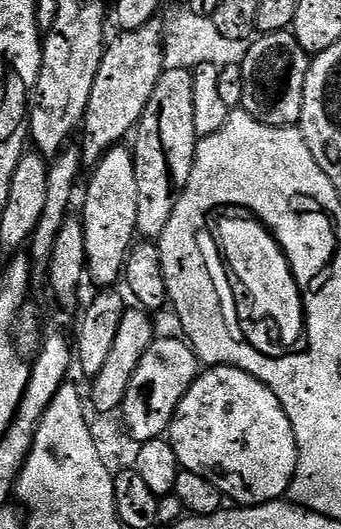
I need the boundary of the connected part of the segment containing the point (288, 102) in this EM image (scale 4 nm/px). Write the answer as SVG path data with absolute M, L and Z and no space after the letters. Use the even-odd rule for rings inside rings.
M270 33L254 38L243 67L245 92L241 107L255 121L272 127L291 127L300 120L301 106L305 104L305 76L311 59L292 34ZM259 38L259 39L257 39Z

